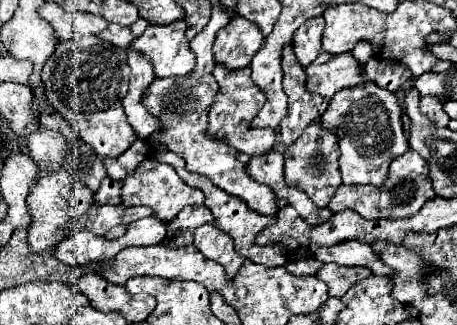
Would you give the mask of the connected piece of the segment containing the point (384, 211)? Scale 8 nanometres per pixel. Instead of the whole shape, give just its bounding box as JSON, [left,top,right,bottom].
[328,149,436,219]

